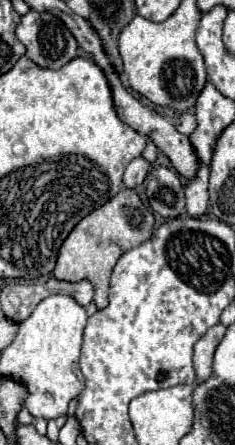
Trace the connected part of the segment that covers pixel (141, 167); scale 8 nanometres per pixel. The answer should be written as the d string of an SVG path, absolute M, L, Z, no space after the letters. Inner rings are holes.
M135 158L129 166L127 166L127 170L125 170L125 176L123 176L123 184L127 186L127 188L137 188L143 180L145 180L145 176L147 176L147 172L149 172L149 162L145 160L145 158Z

